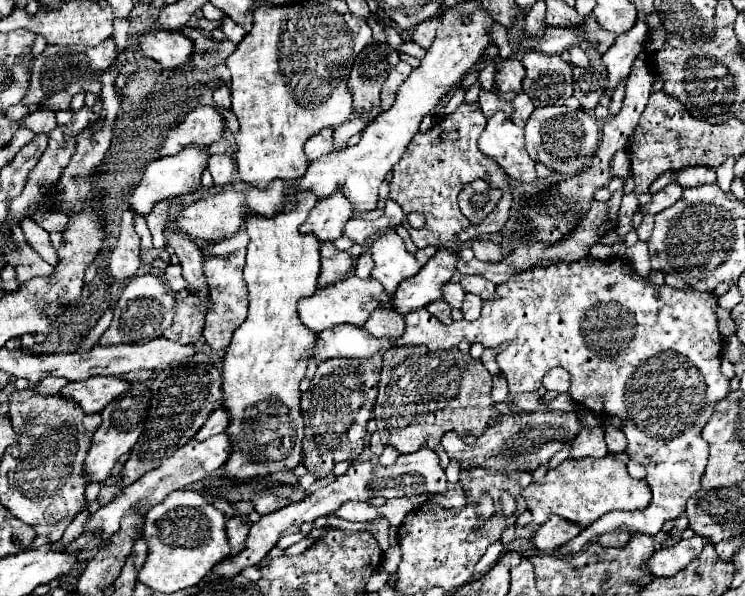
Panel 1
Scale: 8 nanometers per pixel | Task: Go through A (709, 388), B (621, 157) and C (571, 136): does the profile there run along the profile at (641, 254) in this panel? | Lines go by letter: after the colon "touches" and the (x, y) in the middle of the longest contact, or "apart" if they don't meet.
A: touches (634, 271)
B: apart
C: apart

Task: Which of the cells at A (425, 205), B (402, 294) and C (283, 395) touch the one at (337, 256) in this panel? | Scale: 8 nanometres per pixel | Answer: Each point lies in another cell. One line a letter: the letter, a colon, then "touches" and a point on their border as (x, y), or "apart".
A: apart
B: apart
C: touches (320, 265)

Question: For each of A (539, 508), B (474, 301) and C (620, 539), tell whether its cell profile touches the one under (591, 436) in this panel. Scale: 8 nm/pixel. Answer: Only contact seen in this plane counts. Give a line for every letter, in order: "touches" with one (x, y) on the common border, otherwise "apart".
A: touches (589, 456)
B: apart
C: apart

